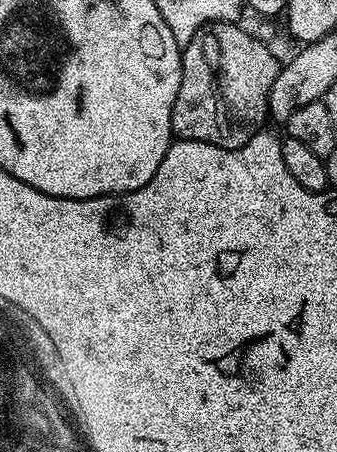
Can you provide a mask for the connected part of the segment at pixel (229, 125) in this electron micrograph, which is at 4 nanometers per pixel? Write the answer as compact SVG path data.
M236 21L230 23L208 23L202 29L198 29L198 33L194 33L194 37L182 48L180 57L182 81L178 85L178 97L172 106L172 134L176 139L193 139L194 141L202 141L210 145L218 145L227 151L233 151L249 143L265 126L264 118L267 120L270 115L268 109L268 94L272 91L272 86L278 77L282 63L281 60L276 60L275 53L272 52L262 40L255 39L248 31L243 31L243 29L239 27L240 25L241 24Z

